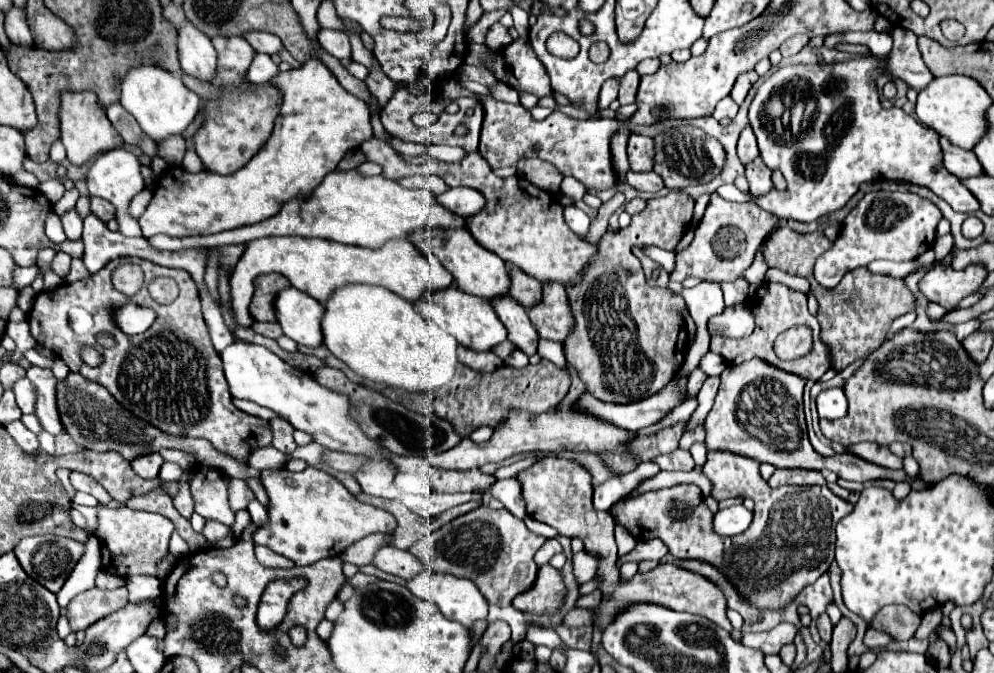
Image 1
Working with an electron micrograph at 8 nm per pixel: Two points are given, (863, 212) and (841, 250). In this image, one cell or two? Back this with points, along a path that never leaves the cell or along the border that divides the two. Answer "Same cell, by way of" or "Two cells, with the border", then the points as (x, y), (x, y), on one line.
Same cell, by way of (851, 232)

